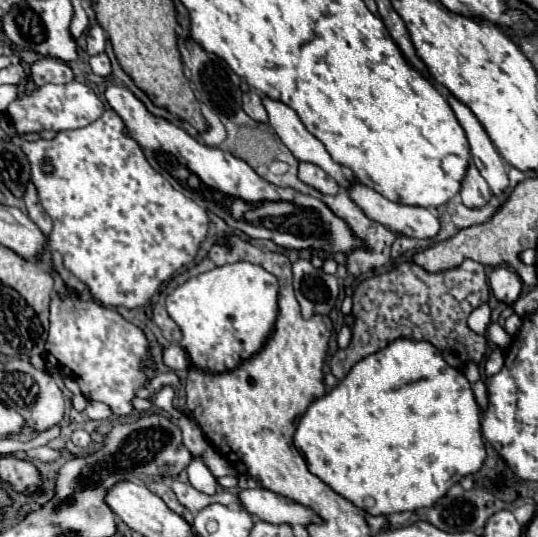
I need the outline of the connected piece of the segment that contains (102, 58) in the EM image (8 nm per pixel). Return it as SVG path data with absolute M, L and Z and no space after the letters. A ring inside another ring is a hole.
M100 53L100 55L94 55L90 57L90 67L96 75L102 75L102 77L110 77L112 75L112 67L110 67L110 59L106 53Z

